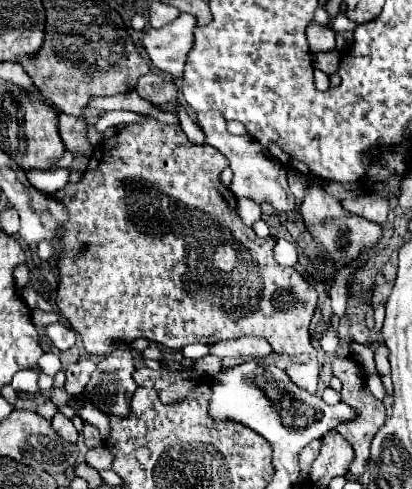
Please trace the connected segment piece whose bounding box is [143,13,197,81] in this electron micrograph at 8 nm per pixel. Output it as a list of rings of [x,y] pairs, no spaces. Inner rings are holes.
[[[181,13],[179,19],[175,19],[173,23],[161,29],[145,31],[143,47],[151,63],[159,71],[167,73],[171,81],[177,81],[181,77],[181,71],[185,67],[185,55],[193,45],[195,27],[197,27],[197,21],[193,21],[191,15]]]

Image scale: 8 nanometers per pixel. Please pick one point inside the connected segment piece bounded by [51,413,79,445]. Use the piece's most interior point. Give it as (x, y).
(63, 426)

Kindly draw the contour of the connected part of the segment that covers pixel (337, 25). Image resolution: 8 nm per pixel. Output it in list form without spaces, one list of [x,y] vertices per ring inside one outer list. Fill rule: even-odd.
[[[339,13],[335,19],[333,19],[333,31],[335,33],[341,33],[341,31],[353,31],[357,27],[357,23],[353,23],[351,19],[347,19],[345,13]]]

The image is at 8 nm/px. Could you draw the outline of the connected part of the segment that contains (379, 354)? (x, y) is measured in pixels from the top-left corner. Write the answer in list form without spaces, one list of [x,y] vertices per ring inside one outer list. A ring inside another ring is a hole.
[[[383,343],[375,351],[375,363],[377,363],[379,375],[389,375],[391,373],[391,369],[389,369],[389,349]]]

